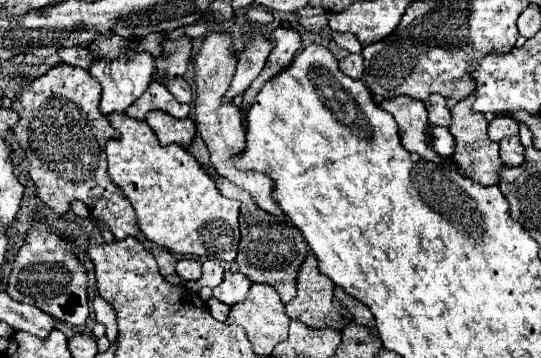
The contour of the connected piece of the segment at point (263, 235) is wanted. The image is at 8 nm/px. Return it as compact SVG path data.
M213 177L213 179L225 197L233 197L233 199L241 201L241 211L239 211L241 241L239 241L239 253L235 259L239 263L239 271L245 273L247 277L251 277L251 281L255 281L255 283L269 283L271 287L277 289L281 301L289 303L297 293L295 283L297 283L299 267L303 265L303 261L309 253L307 241L299 233L299 229L293 227L289 221L283 221L277 215L269 215L267 211L263 211L253 201L253 197L249 193L245 193L241 187L237 187L231 181L225 181L221 177Z

